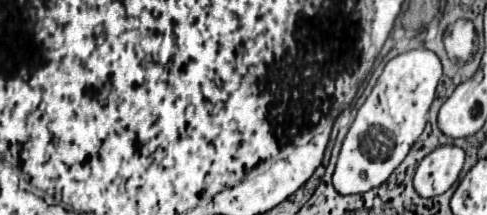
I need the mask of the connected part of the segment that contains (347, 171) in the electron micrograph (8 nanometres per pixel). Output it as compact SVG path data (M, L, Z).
M426 48L398 54L384 66L374 90L360 106L356 120L342 142L332 176L334 188L340 194L366 192L374 186L380 186L396 170L426 126L426 114L436 96L440 76L440 60L432 50Z

